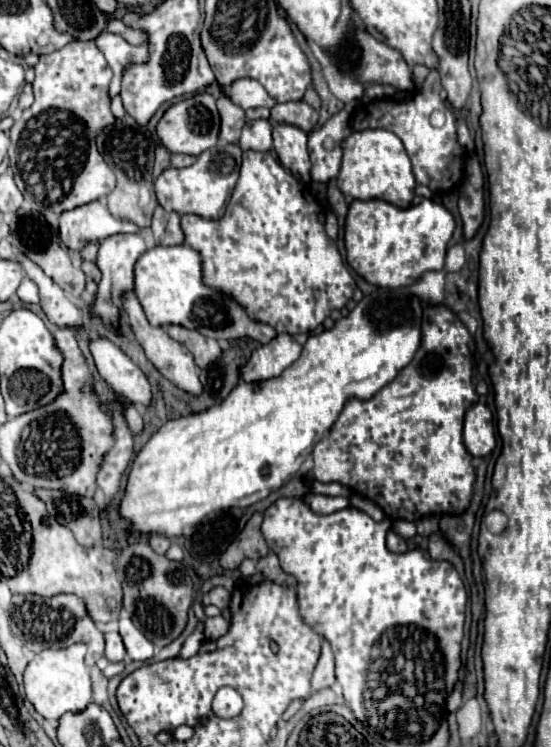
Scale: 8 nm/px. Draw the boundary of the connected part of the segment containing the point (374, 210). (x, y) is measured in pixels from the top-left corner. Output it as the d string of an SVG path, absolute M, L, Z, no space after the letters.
M380 199L352 201L346 227L346 261L368 283L388 289L408 287L426 271L442 271L448 241L454 231L454 217L444 205L430 199L412 203L410 209L400 209Z

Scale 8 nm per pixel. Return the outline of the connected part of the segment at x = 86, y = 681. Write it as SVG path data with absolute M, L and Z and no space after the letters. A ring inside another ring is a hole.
M76 643L66 649L40 651L24 671L24 689L34 709L48 721L58 721L66 711L82 711L92 703L90 669L84 665L86 645Z

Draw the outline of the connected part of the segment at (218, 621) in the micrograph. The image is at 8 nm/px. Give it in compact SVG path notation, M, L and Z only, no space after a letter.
M218 615L218 617L208 617L206 619L206 631L204 633L206 633L208 639L218 639L218 637L226 635L228 629L230 629L230 623L222 615Z

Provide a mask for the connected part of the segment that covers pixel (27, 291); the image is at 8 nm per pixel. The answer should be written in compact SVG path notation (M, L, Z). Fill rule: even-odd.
M24 277L24 279L22 279L22 285L18 287L18 297L20 297L20 301L30 303L30 305L40 303L38 287L36 287L36 283L34 283L30 277Z

